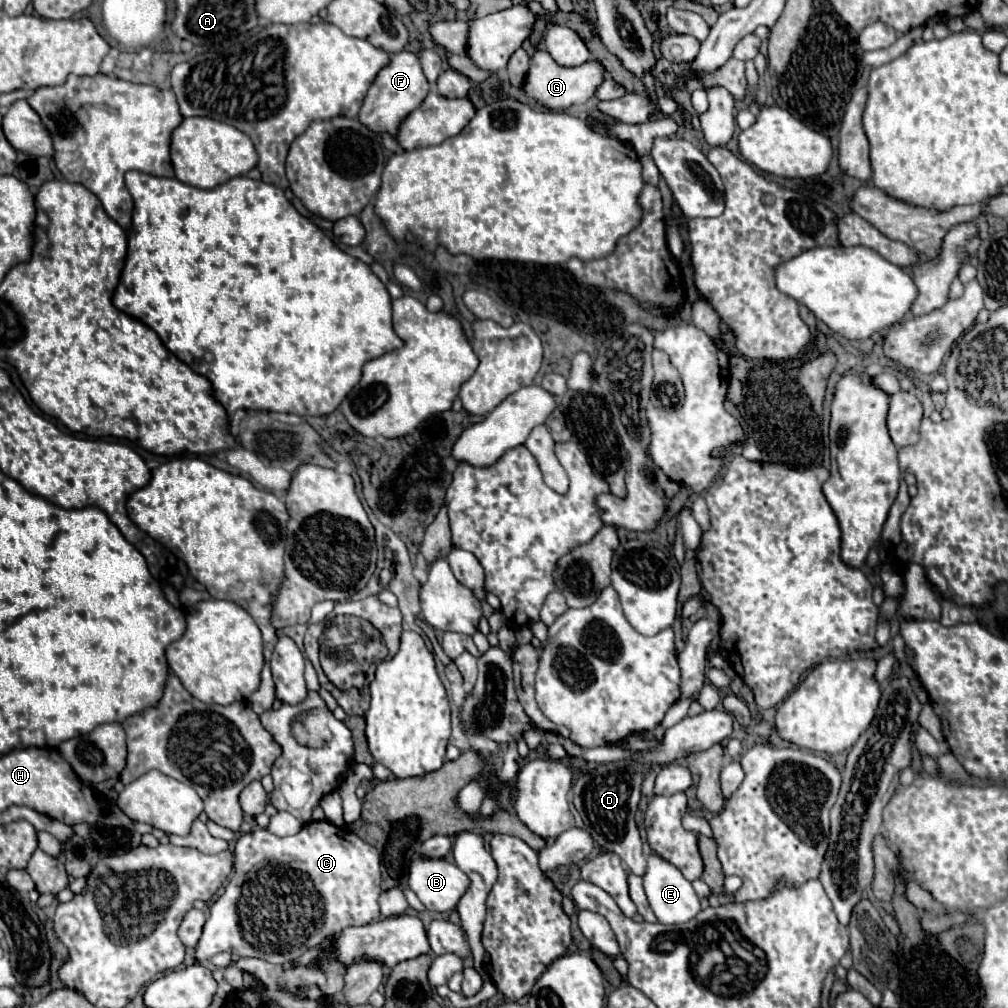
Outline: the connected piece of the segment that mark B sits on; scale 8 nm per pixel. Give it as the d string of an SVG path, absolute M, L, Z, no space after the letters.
M413 853L409 859L407 885L427 909L451 911L457 907L465 887L469 887L469 879L455 863Z

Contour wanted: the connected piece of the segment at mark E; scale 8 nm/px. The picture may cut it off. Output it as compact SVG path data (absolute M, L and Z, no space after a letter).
M651 853L647 857L647 871L643 875L643 887L647 893L649 905L661 923L667 923L667 925L685 923L685 921L693 919L693 915L697 915L697 911L701 911L699 897L693 891L691 881L687 881L673 863L669 863L667 859L663 859L657 853Z

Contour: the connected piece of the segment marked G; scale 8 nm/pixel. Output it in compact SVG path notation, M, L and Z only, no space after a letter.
M537 49L533 53L533 57L531 57L531 67L529 67L527 75L525 75L523 91L525 91L525 95L529 99L533 99L535 103L539 103L545 109L565 111L571 105L585 103L595 93L595 89L601 85L603 77L605 77L603 67L597 61L583 63L581 67L561 67L561 65L557 65L553 61L553 57L547 51Z

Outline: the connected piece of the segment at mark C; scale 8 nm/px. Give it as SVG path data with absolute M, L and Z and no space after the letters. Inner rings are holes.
M311 821L303 825L303 829L297 835L291 837L277 837L267 829L255 829L239 837L233 855L235 873L229 879L225 893L211 905L209 917L203 925L203 935L195 947L195 959L199 963L211 959L221 951L229 951L237 957L259 957L269 963L281 965L299 959L305 951L317 947L329 935L339 933L345 927L367 925L379 917L377 897L381 893L381 873L379 873L381 855L373 845L361 841L355 833L333 825L331 821ZM287 905L289 905L289 943L287 943Z

